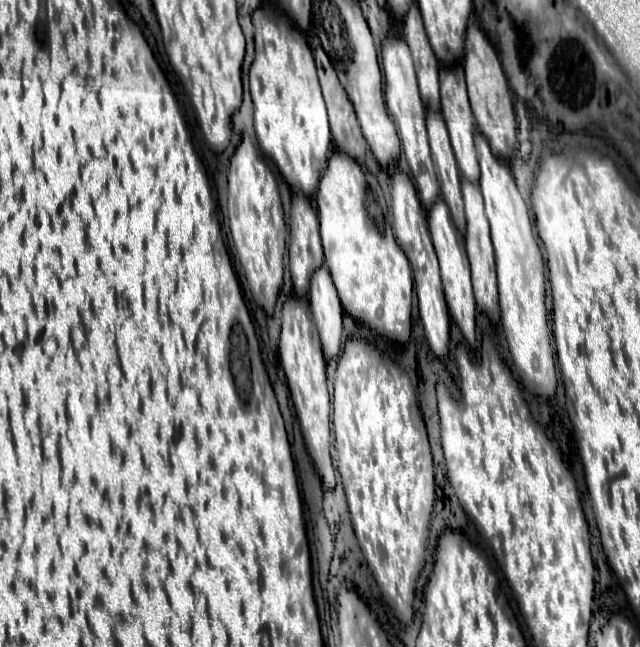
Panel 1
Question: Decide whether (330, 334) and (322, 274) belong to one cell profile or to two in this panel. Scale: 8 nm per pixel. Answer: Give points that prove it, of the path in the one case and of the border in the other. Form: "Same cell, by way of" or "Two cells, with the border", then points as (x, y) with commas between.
Same cell, by way of (324, 304)

